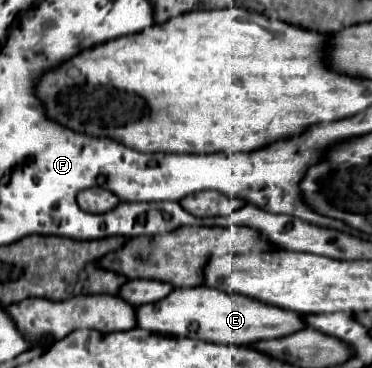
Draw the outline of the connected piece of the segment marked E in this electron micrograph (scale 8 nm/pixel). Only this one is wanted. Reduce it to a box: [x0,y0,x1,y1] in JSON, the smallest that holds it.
[137,286,307,346]

